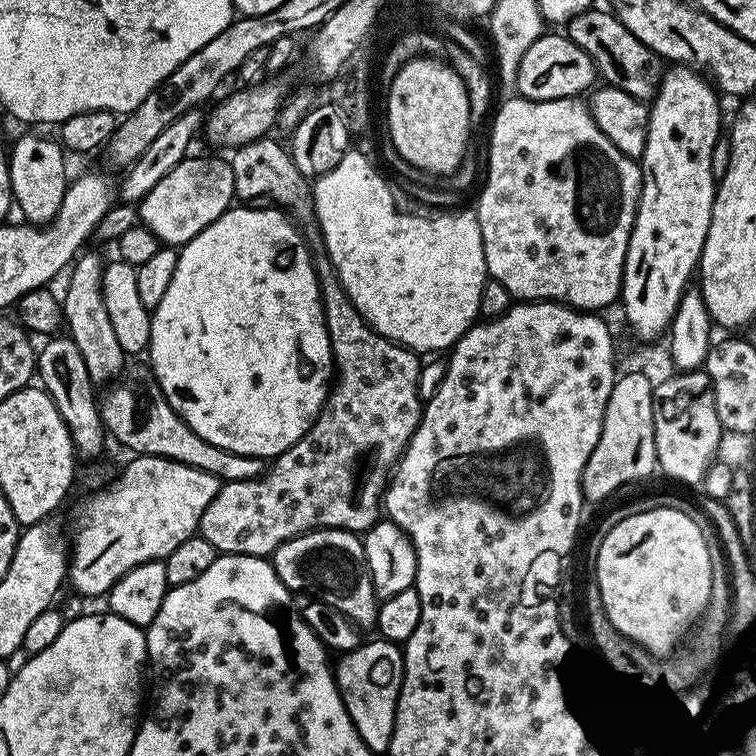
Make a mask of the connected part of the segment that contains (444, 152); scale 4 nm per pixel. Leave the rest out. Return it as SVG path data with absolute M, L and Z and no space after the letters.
M421 58L419 60L411 60L406 62L398 70L398 74L394 74L392 80L387 81L388 87L388 136L387 139L396 148L402 159L405 159L412 166L416 166L418 170L432 172L435 176L446 175L453 172L466 159L464 151L468 148L468 135L474 131L472 123L472 115L470 114L470 102L468 101L468 87L464 85L464 80L460 77L459 72L451 63L439 64L441 61L436 58Z

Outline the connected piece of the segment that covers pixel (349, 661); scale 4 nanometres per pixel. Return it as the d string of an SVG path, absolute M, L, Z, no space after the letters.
M375 638L369 642L362 642L354 650L343 653L340 660L335 661L334 677L336 687L340 690L340 697L348 711L348 717L362 742L367 746L369 753L387 753L388 743L392 737L392 722L396 717L396 695L400 692L400 678L403 671L402 648L399 643L383 638Z

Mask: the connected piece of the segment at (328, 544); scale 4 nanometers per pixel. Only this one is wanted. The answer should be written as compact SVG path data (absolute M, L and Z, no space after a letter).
M317 528L310 532L303 532L301 536L282 542L272 553L270 563L289 593L307 594L326 602L357 626L371 625L375 621L378 597L372 590L368 569L364 566L364 545L357 533L346 532L342 528Z

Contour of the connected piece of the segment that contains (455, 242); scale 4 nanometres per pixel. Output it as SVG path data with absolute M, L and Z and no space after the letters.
M349 150L344 157L324 176L317 176L314 180L312 197L316 203L316 223L320 225L320 232L324 235L324 245L328 251L328 257L332 259L334 270L350 298L350 302L360 311L361 318L366 321L372 331L392 340L396 344L403 344L405 348L411 348L417 354L440 354L451 349L462 334L480 316L480 299L482 298L482 286L489 280L488 267L486 266L486 254L482 250L482 230L478 226L478 218L471 207L464 208L461 212L444 212L441 216L411 216L408 212L399 212L396 209L396 200L388 189L388 184L376 173L376 168L360 152Z

